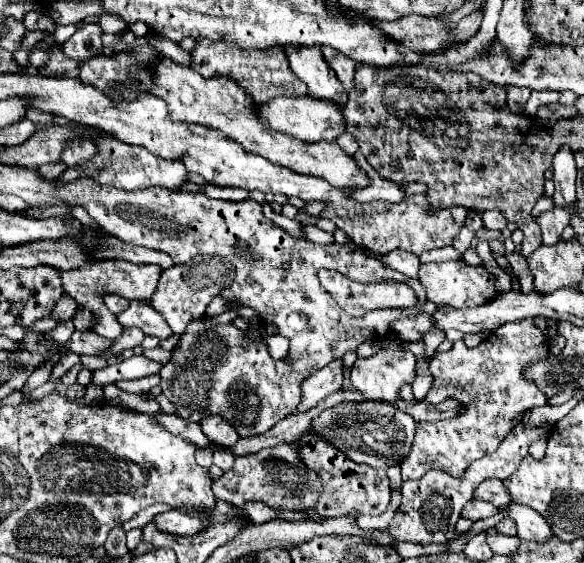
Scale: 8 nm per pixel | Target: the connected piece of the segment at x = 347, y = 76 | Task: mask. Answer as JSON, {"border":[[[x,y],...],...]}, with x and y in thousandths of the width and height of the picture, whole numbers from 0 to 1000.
{"border":[[[587,101],[587,105],[570,105],[570,108],[563,108],[563,115],[567,115],[567,123],[574,126],[577,140],[584,144],[591,165],[598,165],[598,162],[604,158],[604,130],[608,130],[608,115],[611,115],[611,112],[608,112],[604,105]]]}

